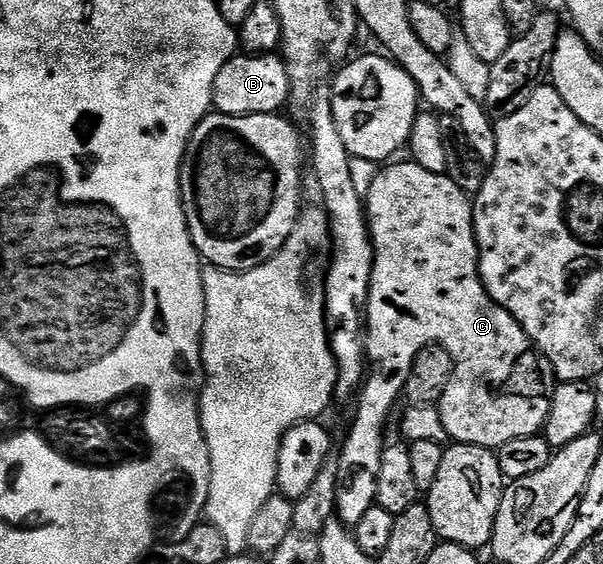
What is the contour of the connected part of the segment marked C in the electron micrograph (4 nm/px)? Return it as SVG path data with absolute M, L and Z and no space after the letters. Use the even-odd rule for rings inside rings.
M390 162L385 165L379 171L378 176L372 182L372 186L364 193L364 203L366 205L366 219L370 226L370 239L374 241L374 269L372 270L372 274L370 275L370 297L368 298L368 302L366 303L366 307L364 309L366 314L366 327L368 329L368 339L366 342L366 351L368 353L368 375L360 389L360 397L357 399L358 403L358 410L356 412L356 416L354 418L354 422L350 426L350 433L346 436L346 441L342 444L342 453L336 456L338 461L338 493L336 494L336 516L337 519L341 520L343 524L347 526L353 526L360 522L360 518L364 518L364 513L372 507L375 507L376 504L376 482L380 478L380 458L382 457L382 450L384 447L384 441L387 439L386 436L386 423L390 420L390 411L394 408L394 403L397 400L400 400L400 397L405 393L406 390L406 383L408 382L408 374L410 373L410 367L412 366L412 362L416 358L416 354L420 354L420 350L424 350L424 346L428 346L435 338L437 343L445 344L446 349L454 355L454 373L452 374L452 378L448 382L448 390L444 390L444 394L442 395L442 399L440 401L440 411L442 414L442 421L444 422L444 430L446 431L447 437L455 444L475 444L476 446L480 446L481 448L488 448L491 450L497 450L502 447L503 444L507 444L508 442L512 442L516 438L524 438L525 436L536 436L539 435L546 427L546 419L548 418L548 414L550 413L550 398L554 394L554 390L556 387L556 377L554 371L552 370L552 366L548 362L548 358L544 358L541 352L535 348L532 341L530 341L526 335L524 334L524 330L521 326L519 326L513 318L503 310L501 306L496 303L486 292L485 286L482 285L482 275L478 272L478 243L476 242L476 238L474 237L474 205L472 203L471 197L467 196L466 193L460 190L460 186L456 186L456 182L452 182L449 176L441 173L441 172L433 172L432 170L424 170L424 166L420 166L419 164L415 164L413 162L407 162L407 164L394 164L398 162ZM398 276L414 276L415 284L414 284L414 300L418 304L394 304L398 300ZM422 308L434 308L434 325L430 328L430 316L426 312L422 312Z

